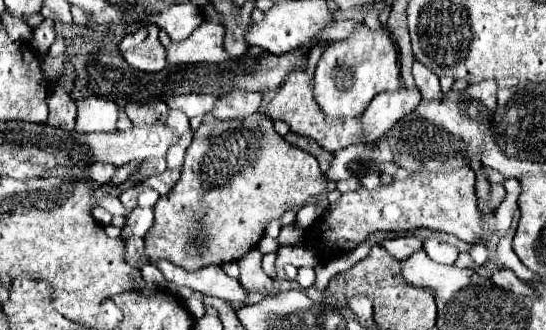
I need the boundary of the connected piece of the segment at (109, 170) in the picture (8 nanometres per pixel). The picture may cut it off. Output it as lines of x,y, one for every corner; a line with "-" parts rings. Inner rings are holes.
98,162
98,164
92,164
86,174
88,174
88,178
90,178
92,182
96,182
96,184
106,184
106,182
112,178
114,172
116,172
116,168
114,168
112,164
102,164
102,162

